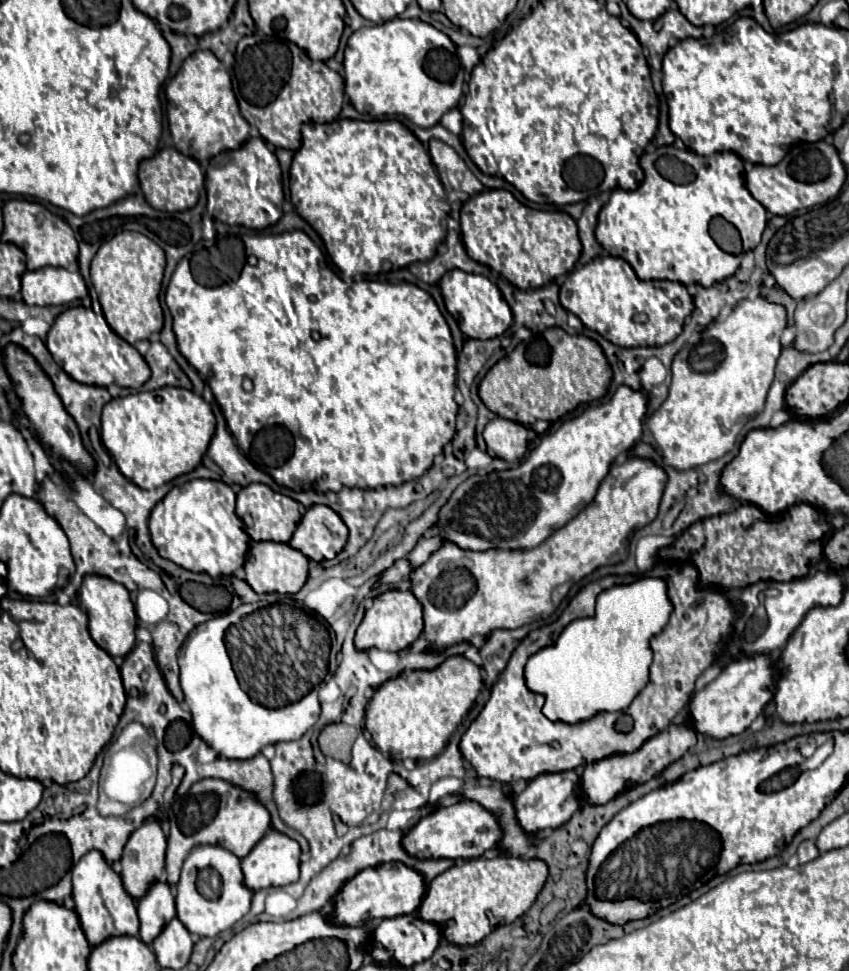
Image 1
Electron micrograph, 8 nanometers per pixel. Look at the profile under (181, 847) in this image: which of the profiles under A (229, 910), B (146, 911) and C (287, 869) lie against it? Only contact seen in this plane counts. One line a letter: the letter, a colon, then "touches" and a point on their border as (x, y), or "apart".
A: touches (205, 843)
B: touches (169, 883)
C: touches (256, 843)

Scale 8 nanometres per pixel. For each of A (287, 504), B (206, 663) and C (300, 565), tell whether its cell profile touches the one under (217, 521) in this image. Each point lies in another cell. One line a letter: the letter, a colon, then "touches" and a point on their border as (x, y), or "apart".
A: touches (235, 507)
B: apart
C: touches (247, 553)

